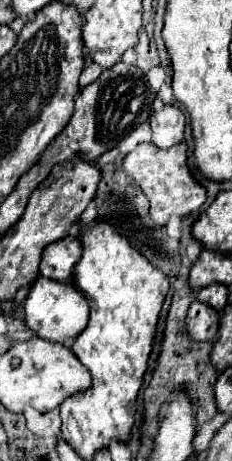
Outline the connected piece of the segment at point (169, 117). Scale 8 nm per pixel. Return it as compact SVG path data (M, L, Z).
M165 106L151 118L153 144L159 148L169 148L183 142L185 136L185 112L177 106Z

